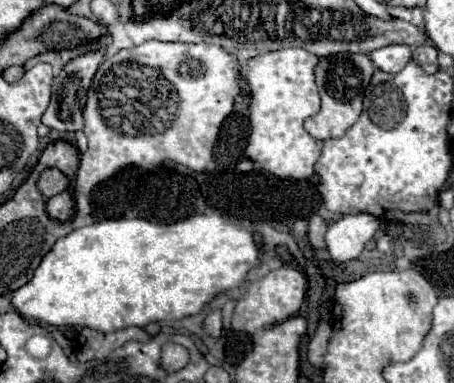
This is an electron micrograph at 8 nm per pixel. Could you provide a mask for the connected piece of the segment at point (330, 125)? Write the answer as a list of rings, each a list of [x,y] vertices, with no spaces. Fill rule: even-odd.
[[[334,54],[334,56],[322,58],[318,62],[318,66],[314,68],[322,106],[320,106],[318,114],[310,116],[304,122],[306,132],[320,142],[328,140],[328,138],[344,136],[344,132],[358,120],[358,116],[362,112],[362,98],[364,98],[364,92],[370,84],[374,70],[376,68],[366,54]]]

